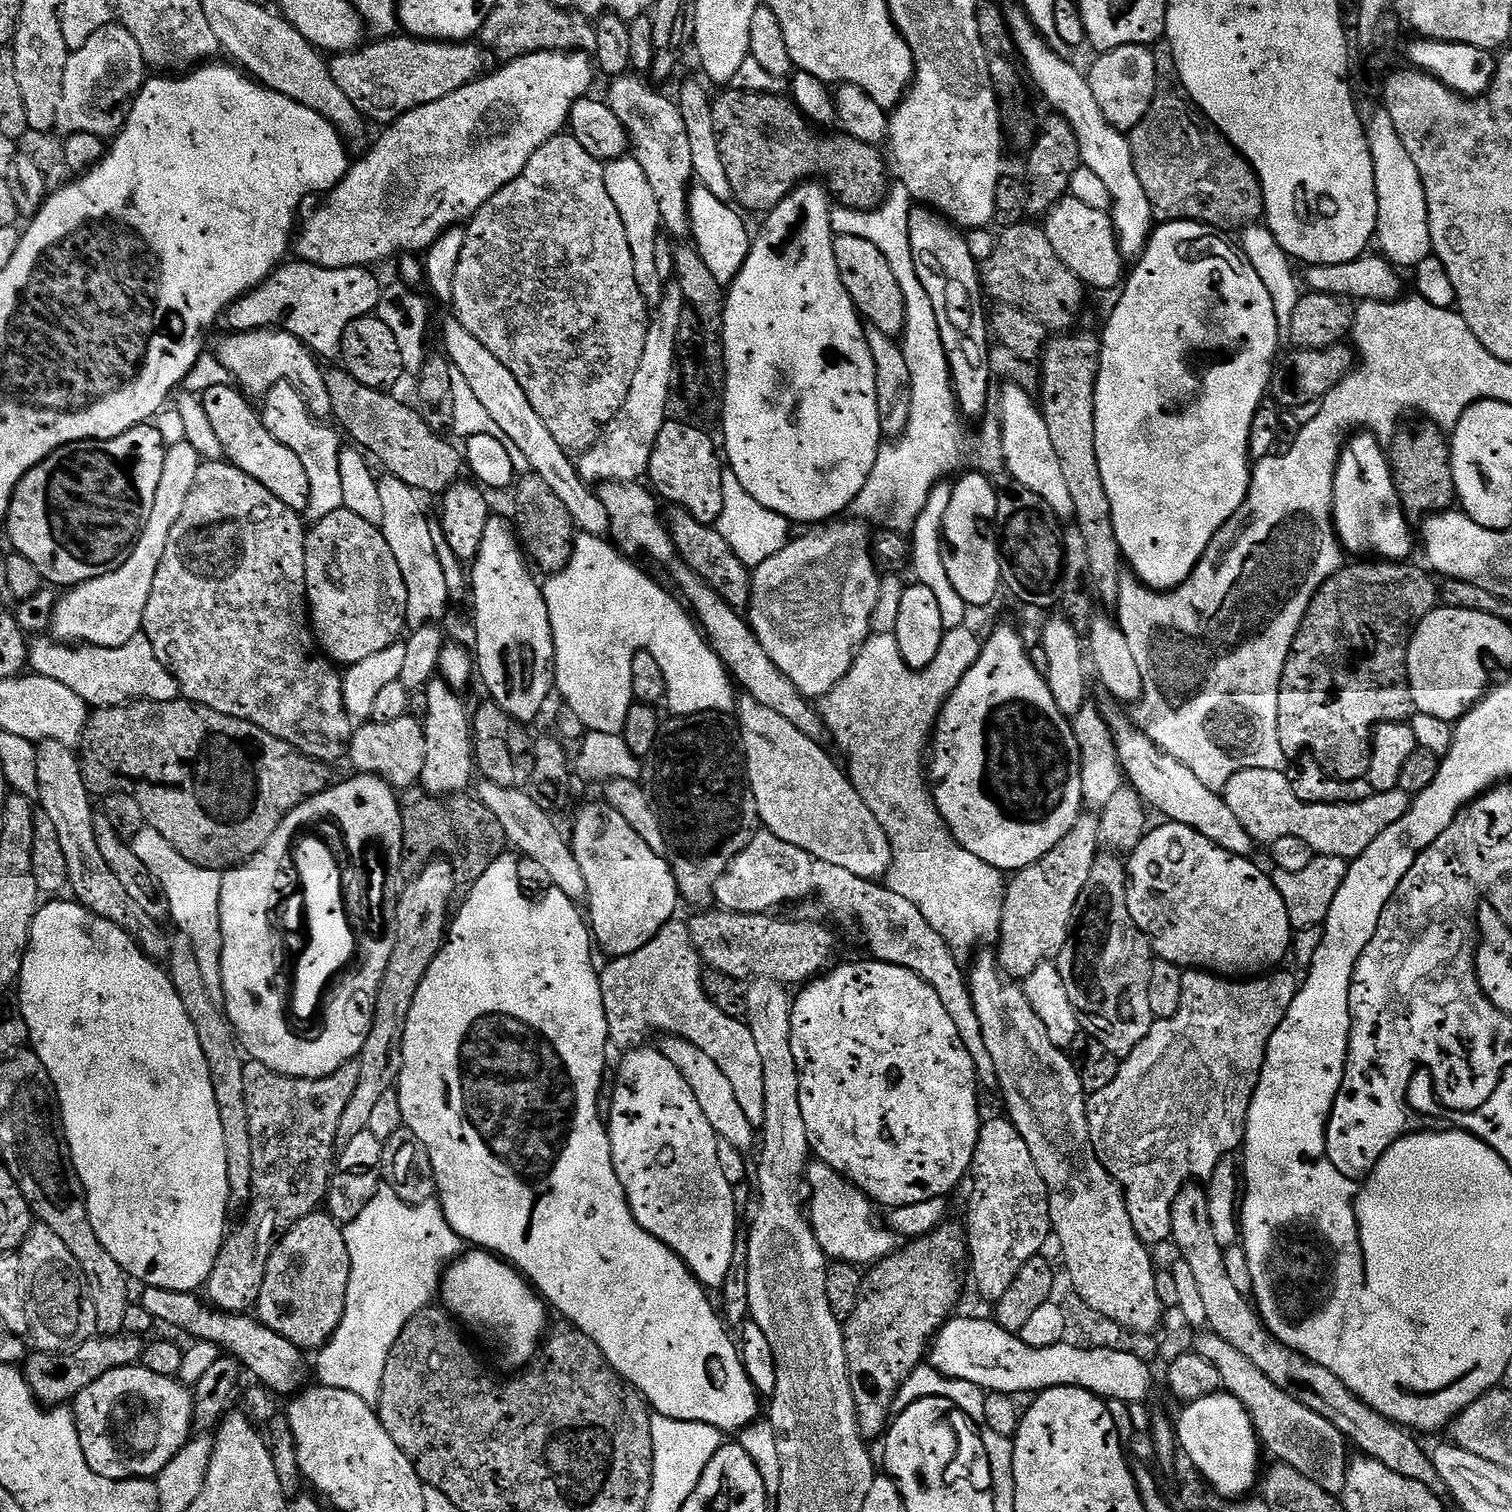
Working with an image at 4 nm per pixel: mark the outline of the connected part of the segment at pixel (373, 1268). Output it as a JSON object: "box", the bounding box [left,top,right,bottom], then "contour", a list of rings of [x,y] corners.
{"box":[314,1187,462,1406],"contour":[[[388,1187],[380,1191],[366,1202],[366,1210],[358,1214],[349,1224],[343,1225],[346,1248],[350,1254],[350,1278],[346,1290],[345,1313],[337,1326],[332,1339],[319,1349],[314,1376],[325,1388],[334,1390],[350,1390],[350,1394],[358,1394],[362,1402],[375,1406],[380,1401],[382,1390],[382,1374],[386,1370],[386,1358],[406,1322],[418,1314],[418,1310],[429,1307],[440,1291],[440,1281],[446,1265],[462,1252],[460,1235],[446,1222],[444,1212],[435,1199],[425,1204],[407,1204],[391,1192]]]}

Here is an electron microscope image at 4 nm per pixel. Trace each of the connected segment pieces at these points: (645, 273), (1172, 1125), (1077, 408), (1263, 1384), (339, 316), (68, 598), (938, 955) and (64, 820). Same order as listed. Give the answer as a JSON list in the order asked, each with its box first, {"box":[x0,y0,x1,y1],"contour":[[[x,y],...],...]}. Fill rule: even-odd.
[{"box":[604,156,662,305],"contour":[[[631,156],[620,160],[609,160],[604,164],[606,190],[610,198],[614,198],[614,206],[618,206],[618,214],[622,214],[622,226],[626,226],[626,242],[630,242],[630,254],[634,258],[634,278],[638,282],[638,290],[644,295],[649,305],[660,303],[662,283],[655,273],[654,244],[662,235],[658,198],[654,198],[654,189],[646,178],[642,166]]]},{"box":[1087,970,1298,1246],"contour":[[[1203,970],[1185,971],[1182,978],[1182,998],[1178,1014],[1174,1014],[1174,1018],[1169,1020],[1156,1020],[1144,1041],[1129,1056],[1123,1057],[1114,1082],[1110,1082],[1106,1090],[1098,1090],[1087,1097],[1092,1149],[1100,1157],[1102,1166],[1124,1189],[1124,1201],[1128,1207],[1130,1222],[1138,1238],[1149,1246],[1160,1244],[1171,1237],[1172,1207],[1174,1198],[1178,1198],[1178,1190],[1189,1182],[1207,1182],[1214,1174],[1221,1158],[1233,1155],[1244,1143],[1244,1127],[1250,1114],[1250,1102],[1254,1098],[1260,1075],[1264,1069],[1264,1059],[1266,1050],[1270,1046],[1270,1038],[1274,1030],[1278,1030],[1278,1026],[1286,1018],[1298,991],[1298,980],[1296,984],[1295,978],[1290,973],[1280,971],[1284,970],[1276,970],[1271,974],[1261,975],[1259,978],[1225,978]]]},{"box":[1038,331,1122,610],"contour":[[[1076,331],[1053,335],[1045,344],[1042,363],[1039,365],[1038,407],[1044,416],[1046,430],[1050,430],[1050,443],[1058,453],[1058,462],[1070,490],[1070,499],[1074,501],[1074,526],[1082,530],[1082,539],[1086,542],[1086,554],[1090,558],[1088,580],[1096,583],[1096,592],[1101,602],[1108,607],[1105,609],[1112,610],[1120,597],[1122,557],[1118,538],[1114,534],[1110,498],[1106,498],[1106,486],[1102,486],[1102,470],[1098,466],[1094,430],[1101,337],[1097,333],[1095,336],[1092,332]]]},{"box":[1194,1330,1346,1494],"contour":[[[1210,1330],[1201,1331],[1195,1337],[1194,1351],[1218,1370],[1221,1385],[1238,1398],[1252,1415],[1257,1437],[1267,1451],[1269,1448],[1276,1455],[1273,1457],[1279,1463],[1294,1466],[1298,1474],[1306,1474],[1306,1478],[1310,1478],[1310,1482],[1318,1482],[1322,1490],[1336,1494],[1343,1489],[1346,1459],[1344,1460],[1344,1452],[1338,1445],[1328,1444],[1328,1440],[1341,1439],[1340,1431],[1329,1420],[1290,1398],[1286,1390],[1278,1390],[1278,1386],[1274,1386],[1274,1382],[1270,1382],[1270,1378],[1266,1378],[1266,1374],[1262,1374],[1254,1362],[1250,1362],[1250,1358],[1238,1354],[1238,1350],[1234,1350],[1234,1346],[1230,1346],[1230,1342],[1218,1334]]]},{"box":[223,262,382,357],"contour":[[[285,262],[262,281],[251,292],[241,296],[236,303],[225,308],[223,319],[228,320],[232,332],[257,332],[263,328],[273,327],[282,332],[294,334],[311,348],[317,357],[339,357],[342,346],[342,334],[346,334],[346,326],[363,316],[371,316],[377,311],[382,291],[382,284],[376,281],[375,271],[363,268],[323,268],[303,262]]]},{"box":[50,444,201,648],"contour":[[[190,444],[167,445],[162,462],[162,479],[158,482],[158,494],[154,494],[154,507],[150,509],[150,518],[141,530],[136,545],[118,570],[69,588],[57,599],[50,625],[55,639],[73,646],[92,644],[95,648],[117,648],[130,638],[141,635],[146,602],[150,602],[150,590],[154,586],[154,574],[158,574],[162,554],[166,554],[166,542],[170,542],[170,530],[174,530],[174,522],[178,522],[186,506],[186,497],[194,487],[194,478],[201,463],[198,451]]]},{"box":[714,830,995,1089],"contour":[[[767,830],[757,831],[727,861],[724,872],[716,880],[714,900],[726,912],[768,914],[771,908],[788,904],[791,900],[804,900],[811,892],[832,911],[834,919],[844,924],[856,919],[864,935],[864,944],[875,959],[902,966],[934,986],[938,998],[942,998],[942,1006],[946,1006],[946,1014],[954,1018],[954,1026],[958,1026],[958,1034],[962,1034],[966,1050],[970,1050],[979,1083],[995,1089],[994,1058],[990,1058],[990,1050],[986,1050],[986,1042],[980,1033],[965,969],[960,969],[957,953],[945,942],[942,934],[938,934],[938,930],[922,918],[922,910],[918,910],[914,902],[902,898],[902,894],[894,894],[894,890],[881,886],[877,881],[858,878],[850,874],[850,870],[842,870],[842,866],[830,866],[830,862],[814,858],[814,854]]]},{"box":[36,740,169,962],"contour":[[[42,740],[36,744],[38,754],[38,804],[50,819],[54,821],[54,827],[58,830],[58,838],[66,857],[66,870],[68,871],[67,887],[72,888],[71,895],[76,903],[81,904],[86,910],[98,914],[98,918],[106,918],[106,922],[114,922],[134,942],[138,942],[140,949],[149,958],[157,962],[168,959],[169,933],[164,932],[165,925],[159,920],[150,918],[129,897],[128,891],[121,885],[114,871],[102,858],[98,850],[97,839],[94,836],[94,807],[93,797],[88,791],[86,782],[80,773],[80,757],[75,751],[62,742]]]}]

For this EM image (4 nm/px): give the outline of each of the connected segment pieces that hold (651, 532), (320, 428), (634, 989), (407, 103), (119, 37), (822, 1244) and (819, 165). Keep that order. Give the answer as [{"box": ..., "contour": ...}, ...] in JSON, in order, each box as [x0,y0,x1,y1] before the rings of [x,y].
[{"box":[598,482,678,564],"contour":[[[640,482],[599,485],[598,495],[602,506],[606,508],[611,539],[621,553],[641,552],[642,555],[649,556],[656,564],[677,563],[678,555],[672,541],[672,534],[668,530],[662,512],[660,516],[659,510],[656,509],[657,497],[647,487],[644,489],[642,485],[643,483]]]},{"box":[262,384,344,522],"contour":[[[275,384],[263,397],[262,415],[266,430],[282,442],[282,446],[290,446],[294,454],[302,462],[306,470],[306,478],[310,478],[310,502],[306,509],[306,516],[309,521],[315,522],[326,518],[326,514],[334,514],[334,510],[344,507],[342,502],[342,477],[338,474],[338,458],[342,441],[336,437],[335,427],[327,428],[324,422],[310,414],[302,394],[293,384]]]},{"box":[599,918,763,1126],"contour":[[[673,918],[642,950],[609,959],[607,963],[605,968],[599,969],[599,974],[609,1041],[620,1050],[628,1050],[643,1045],[648,1031],[657,1028],[660,1034],[681,1036],[694,1042],[694,1046],[706,1050],[706,1054],[718,1062],[718,1070],[730,1078],[730,1086],[734,1086],[738,1106],[742,1106],[746,1118],[750,1118],[753,1126],[763,1125],[762,1057],[758,1055],[754,1034],[750,1034],[744,1020],[722,1014],[722,1010],[708,1000],[702,963],[691,942],[689,925],[680,918]]]},{"box":[328,34,485,125],"contour":[[[396,34],[372,43],[376,44],[368,42],[354,52],[333,55],[328,69],[334,82],[338,82],[338,90],[373,125],[393,124],[402,114],[473,84],[485,71],[481,49],[472,42],[417,40],[415,36]]]},{"box":[56,22,146,137],"contour":[[[113,22],[86,38],[86,46],[75,49],[66,62],[56,128],[64,134],[94,134],[115,137],[123,128],[129,110],[146,83],[144,55],[134,34]]]},{"box":[806,1162,898,1266],"contour":[[[823,1162],[809,1163],[806,1169],[807,1187],[812,1187],[810,1219],[818,1238],[818,1246],[829,1261],[844,1260],[847,1264],[871,1266],[897,1251],[898,1240],[883,1223],[872,1217],[873,1201],[855,1184]]]},{"box":[712,90,889,214],"contour":[[[735,90],[721,92],[724,93],[712,100],[718,154],[722,154],[722,166],[726,166],[726,178],[730,182],[732,200],[741,209],[749,208],[752,212],[767,214],[781,204],[800,184],[809,178],[818,177],[826,185],[829,193],[835,199],[836,196],[840,199],[837,201],[841,207],[871,211],[879,207],[885,199],[889,184],[879,147],[858,141],[843,132],[837,133],[838,136],[820,138],[817,133],[819,131],[800,113],[800,109],[787,95]]]}]

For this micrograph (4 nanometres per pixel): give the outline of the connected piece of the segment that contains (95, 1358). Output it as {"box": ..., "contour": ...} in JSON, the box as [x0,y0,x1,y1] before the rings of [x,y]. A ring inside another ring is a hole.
{"box":[22,1334,145,1406],"contour":[[[97,1334],[69,1352],[29,1355],[23,1361],[22,1371],[41,1405],[64,1406],[75,1401],[76,1396],[90,1386],[90,1382],[98,1382],[102,1374],[110,1374],[110,1370],[115,1368],[133,1367],[143,1357],[144,1345],[145,1341],[138,1336]]]}

